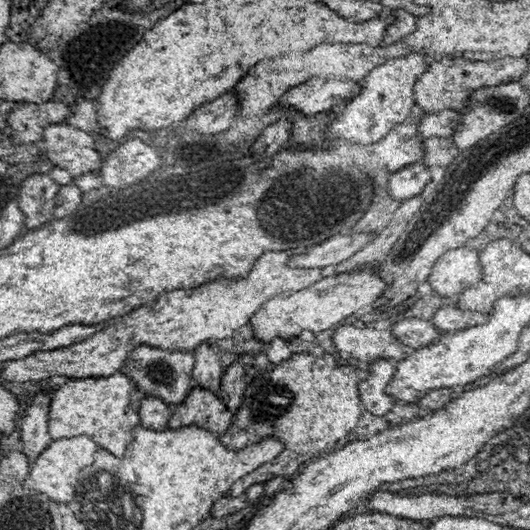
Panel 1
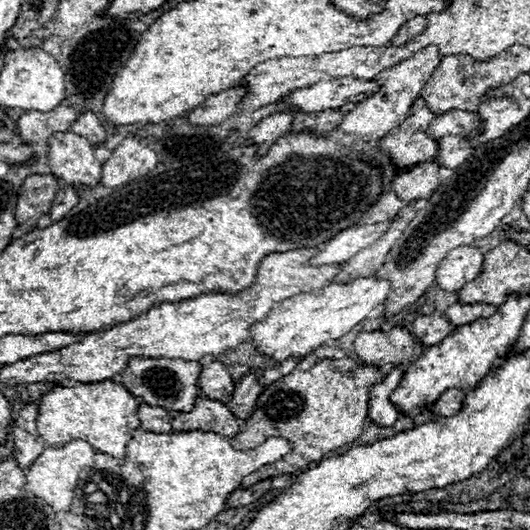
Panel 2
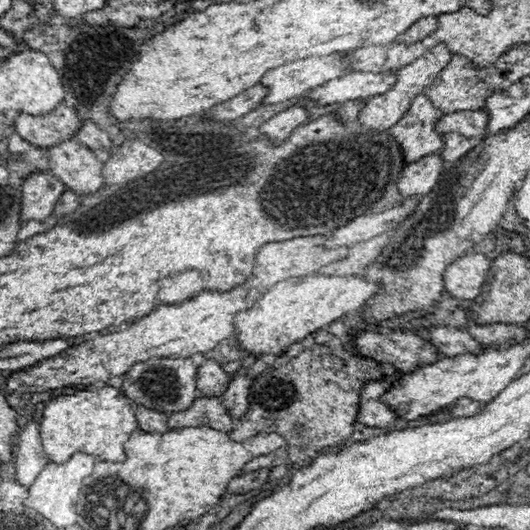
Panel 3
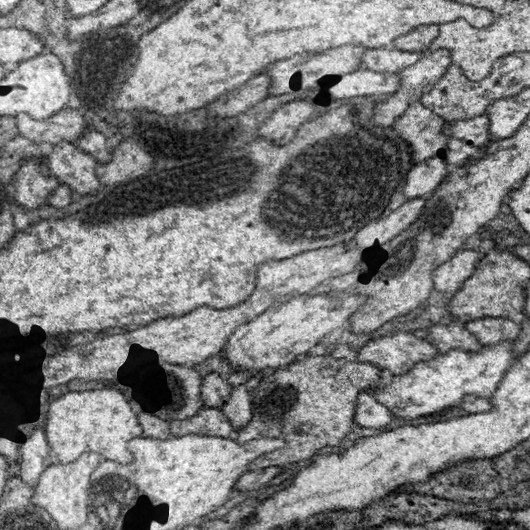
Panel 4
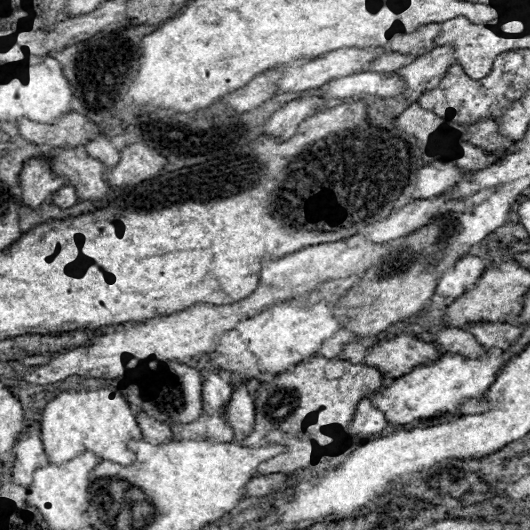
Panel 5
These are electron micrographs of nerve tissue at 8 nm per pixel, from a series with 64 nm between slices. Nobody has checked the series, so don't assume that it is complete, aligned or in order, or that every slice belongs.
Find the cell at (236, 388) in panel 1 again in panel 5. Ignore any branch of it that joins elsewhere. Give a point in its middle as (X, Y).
(241, 418)

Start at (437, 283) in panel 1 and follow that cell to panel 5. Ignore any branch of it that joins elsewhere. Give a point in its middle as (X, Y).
(465, 277)

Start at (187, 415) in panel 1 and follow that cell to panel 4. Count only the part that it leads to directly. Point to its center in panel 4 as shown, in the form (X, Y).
(207, 422)

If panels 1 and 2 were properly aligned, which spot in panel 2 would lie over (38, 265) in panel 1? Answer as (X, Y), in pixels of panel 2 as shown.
(27, 268)

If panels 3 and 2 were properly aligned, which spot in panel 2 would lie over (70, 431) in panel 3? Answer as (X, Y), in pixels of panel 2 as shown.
(68, 423)

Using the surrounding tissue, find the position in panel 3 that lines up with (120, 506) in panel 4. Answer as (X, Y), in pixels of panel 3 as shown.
(118, 508)

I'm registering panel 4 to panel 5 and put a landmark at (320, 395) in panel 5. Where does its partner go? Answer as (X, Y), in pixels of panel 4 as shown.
(317, 392)

